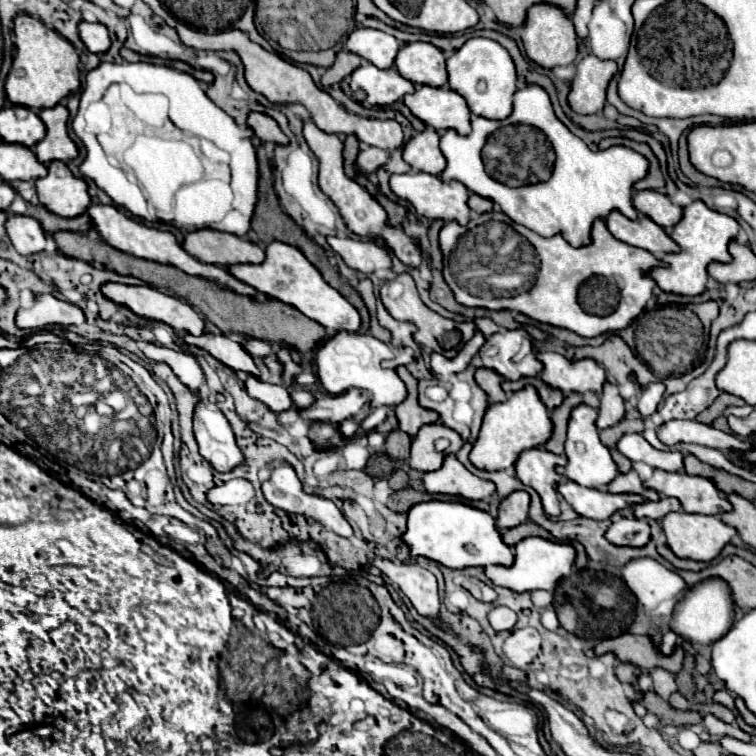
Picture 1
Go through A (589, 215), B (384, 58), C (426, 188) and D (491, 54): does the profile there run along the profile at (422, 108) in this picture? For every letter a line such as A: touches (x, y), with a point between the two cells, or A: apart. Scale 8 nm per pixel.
A: touches (459, 133)
B: apart
C: apart
D: touches (462, 97)

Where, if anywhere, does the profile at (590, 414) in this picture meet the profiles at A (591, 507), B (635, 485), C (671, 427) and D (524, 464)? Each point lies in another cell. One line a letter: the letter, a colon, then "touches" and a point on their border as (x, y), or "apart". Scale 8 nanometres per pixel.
A: touches (584, 485)
B: touches (610, 481)
C: apart
D: touches (558, 473)

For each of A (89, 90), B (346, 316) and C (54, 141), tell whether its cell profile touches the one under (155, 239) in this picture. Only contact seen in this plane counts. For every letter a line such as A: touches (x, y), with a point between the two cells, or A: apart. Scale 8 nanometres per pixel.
A: touches (126, 211)
B: touches (243, 281)
C: apart

